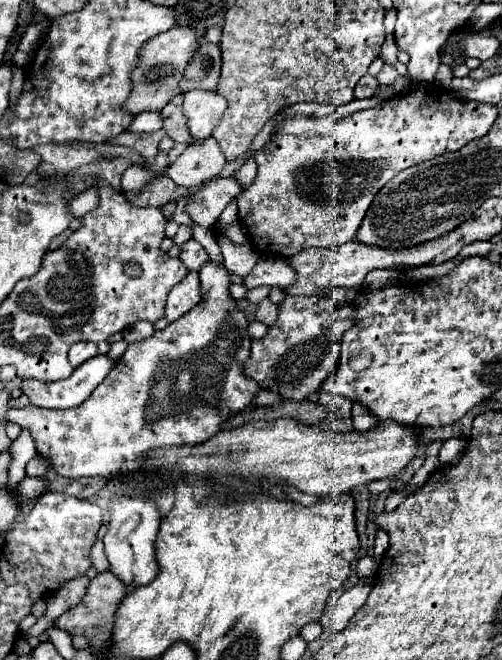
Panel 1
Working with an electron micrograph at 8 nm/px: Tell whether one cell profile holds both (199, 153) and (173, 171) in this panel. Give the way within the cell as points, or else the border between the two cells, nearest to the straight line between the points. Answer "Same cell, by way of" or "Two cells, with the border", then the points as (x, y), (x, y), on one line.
Same cell, by way of (186, 164)

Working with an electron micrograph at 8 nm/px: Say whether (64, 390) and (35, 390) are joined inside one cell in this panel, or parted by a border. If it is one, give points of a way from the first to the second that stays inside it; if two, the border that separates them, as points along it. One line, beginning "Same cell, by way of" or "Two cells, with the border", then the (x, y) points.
Same cell, by way of (68, 394), (62, 403)

